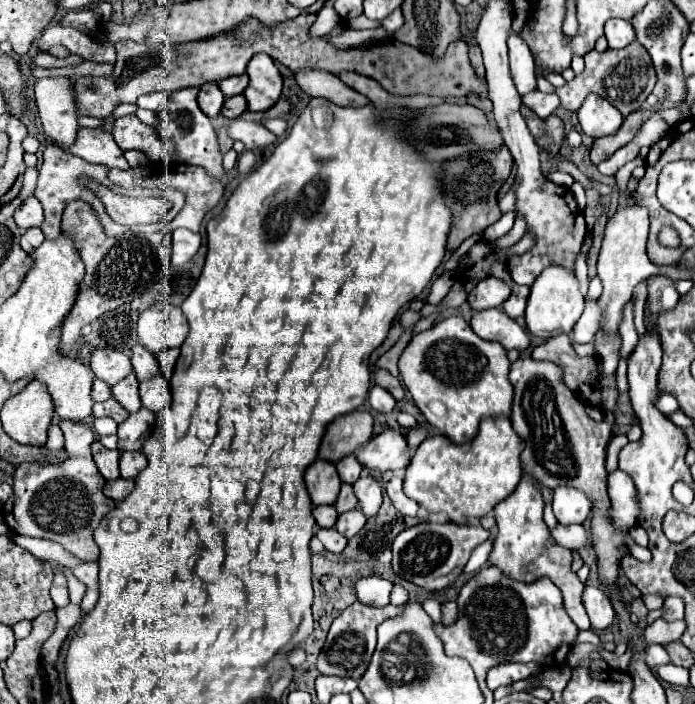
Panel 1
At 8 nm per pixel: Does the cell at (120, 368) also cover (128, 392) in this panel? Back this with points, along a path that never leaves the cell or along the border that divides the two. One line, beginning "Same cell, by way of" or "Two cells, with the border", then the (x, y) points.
Two cells, with the border (111, 387), (118, 384), (120, 380), (123, 380), (124, 378), (126, 378), (126, 376), (129, 376), (133, 371)

